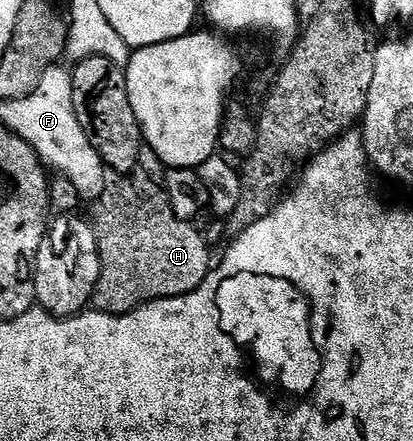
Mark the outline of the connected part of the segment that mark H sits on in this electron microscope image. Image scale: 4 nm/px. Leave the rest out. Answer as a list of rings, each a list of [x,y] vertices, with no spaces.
[[[112,177],[105,192],[94,203],[93,225],[99,238],[101,276],[97,280],[93,306],[103,314],[128,314],[150,302],[185,296],[199,289],[213,269],[213,250],[204,235],[173,212],[167,191],[160,183],[158,186],[151,178],[139,177]]]

